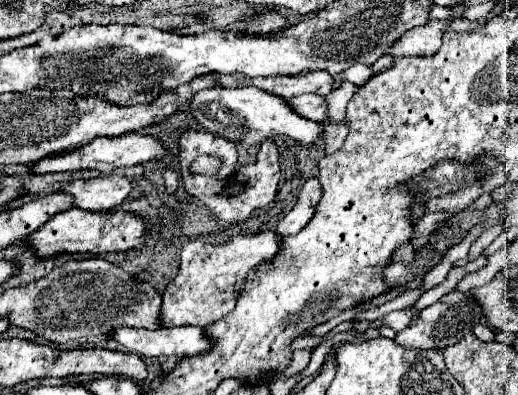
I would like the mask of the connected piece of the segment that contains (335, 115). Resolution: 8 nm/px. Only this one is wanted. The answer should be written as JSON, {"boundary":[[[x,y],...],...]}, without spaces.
{"boundary":[[[341,82],[341,88],[333,90],[325,98],[325,102],[327,102],[327,122],[343,122],[345,120],[345,106],[355,92],[357,92],[355,84]]]}

